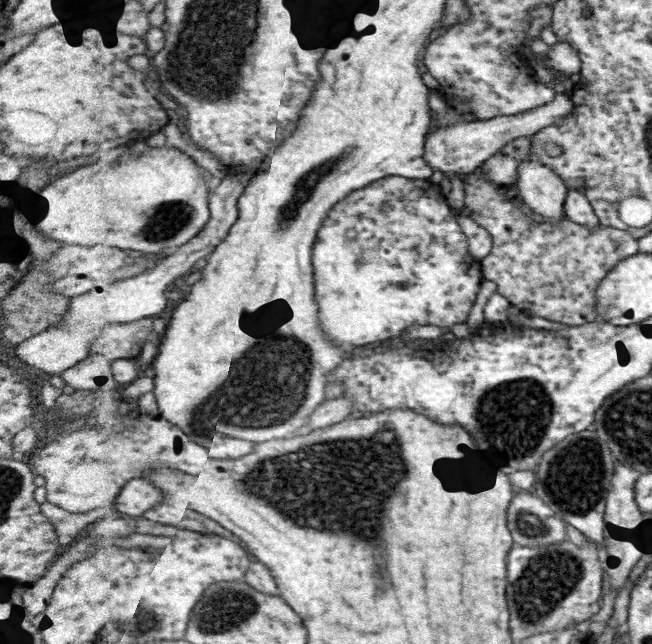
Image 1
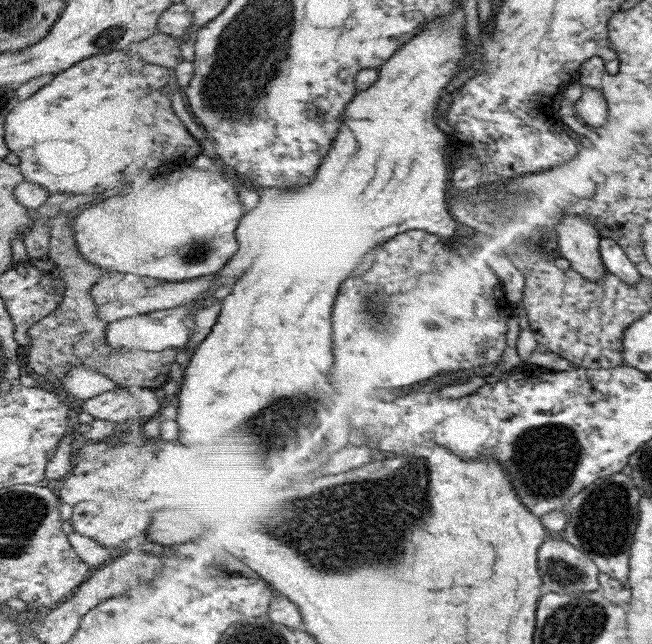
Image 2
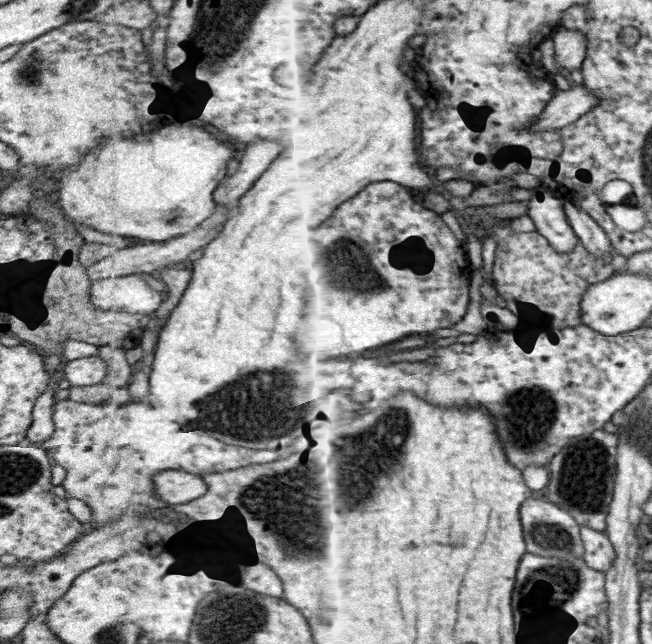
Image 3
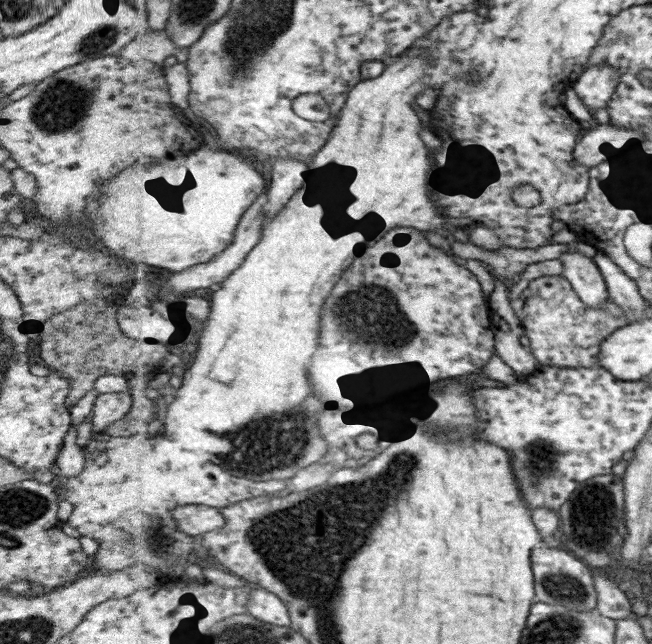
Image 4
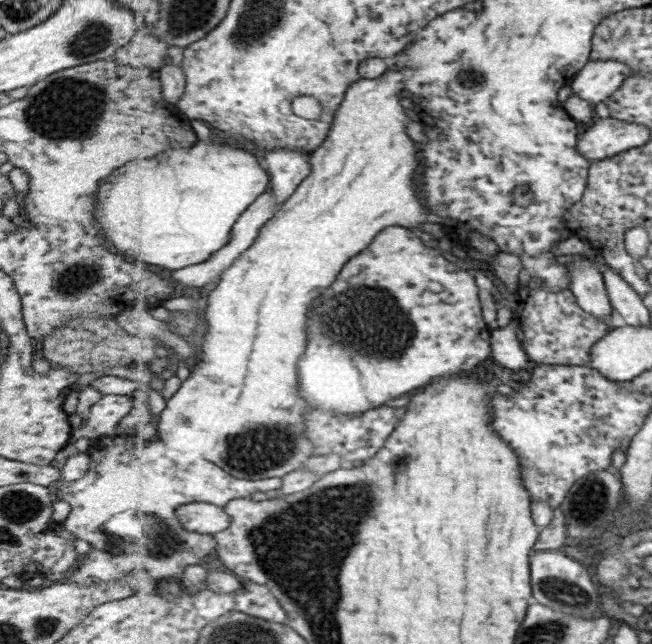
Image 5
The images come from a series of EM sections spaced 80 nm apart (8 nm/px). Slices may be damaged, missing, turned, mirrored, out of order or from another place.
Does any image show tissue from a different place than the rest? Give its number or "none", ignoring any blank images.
none

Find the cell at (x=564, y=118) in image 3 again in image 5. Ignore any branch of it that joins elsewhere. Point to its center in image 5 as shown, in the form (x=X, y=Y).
(x=609, y=138)

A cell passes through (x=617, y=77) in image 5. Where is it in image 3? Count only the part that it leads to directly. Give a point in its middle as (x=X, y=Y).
(x=571, y=46)

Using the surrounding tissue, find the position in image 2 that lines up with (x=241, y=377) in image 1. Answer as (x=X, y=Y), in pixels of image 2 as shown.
(x=264, y=428)

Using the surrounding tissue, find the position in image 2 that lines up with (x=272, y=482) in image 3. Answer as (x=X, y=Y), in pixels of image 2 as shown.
(x=288, y=509)

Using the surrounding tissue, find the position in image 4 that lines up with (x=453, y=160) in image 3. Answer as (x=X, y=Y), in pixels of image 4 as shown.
(x=480, y=205)

